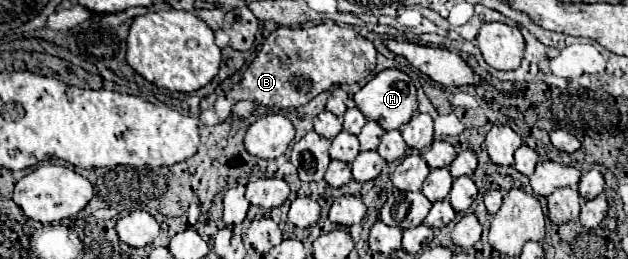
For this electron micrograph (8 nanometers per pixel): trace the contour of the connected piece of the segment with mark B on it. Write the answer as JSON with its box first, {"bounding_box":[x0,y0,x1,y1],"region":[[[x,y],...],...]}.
{"bounding_box":[214,23,374,123],"region":[[[322,23],[300,29],[278,27],[266,37],[262,49],[248,65],[242,81],[216,99],[214,111],[218,121],[226,123],[230,121],[238,101],[252,101],[256,105],[276,109],[294,109],[306,105],[322,91],[328,91],[332,85],[352,85],[364,81],[374,67],[374,45],[350,27],[340,27],[336,23]]]}

